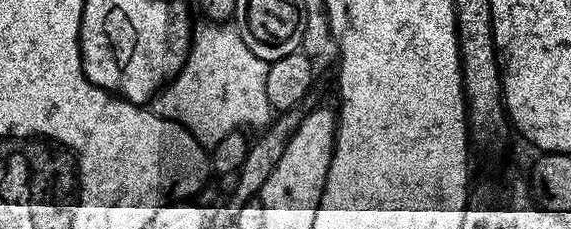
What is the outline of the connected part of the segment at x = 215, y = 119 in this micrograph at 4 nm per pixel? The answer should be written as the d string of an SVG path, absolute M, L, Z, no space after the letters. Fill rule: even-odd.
M205 22L204 27L197 26L192 36L192 48L188 50L188 59L181 67L180 72L177 73L176 78L171 80L159 92L158 100L160 99L160 107L158 106L159 114L163 115L166 119L174 119L176 122L188 128L201 143L205 145L219 144L221 139L227 135L233 134L237 129L244 129L240 127L256 127L259 123L267 124L270 119L270 108L268 106L268 98L266 97L266 73L268 72L268 63L265 60L258 58L252 50L246 45L243 34L235 26L221 25L218 23Z

